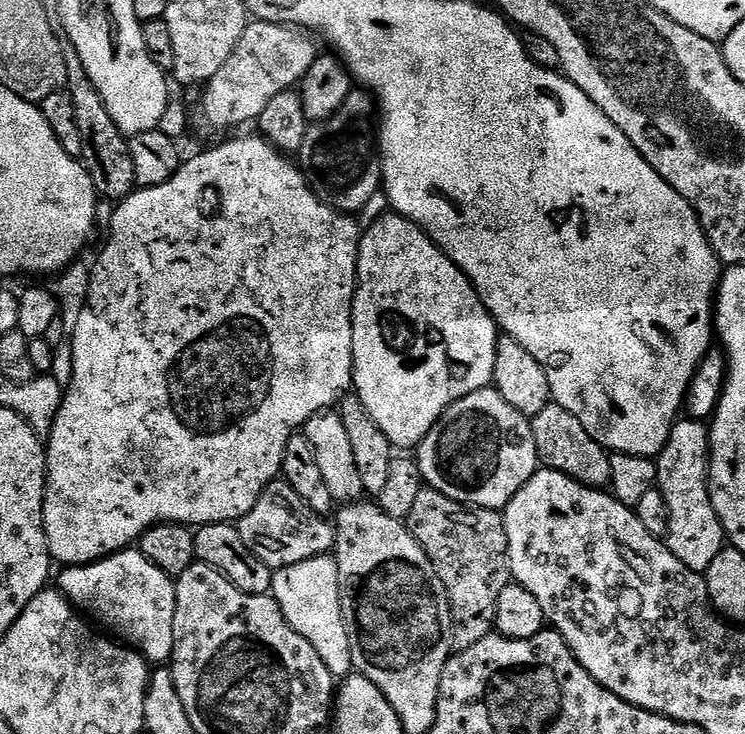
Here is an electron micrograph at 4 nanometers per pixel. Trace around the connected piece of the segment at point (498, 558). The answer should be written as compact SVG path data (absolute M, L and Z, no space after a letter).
M425 486L410 509L406 527L418 546L426 550L438 578L442 578L442 586L446 586L452 619L453 649L456 652L470 650L470 646L482 642L482 638L493 635L498 597L512 580L512 572L508 568L508 539L503 515L495 508L474 508L460 504L454 498L446 498L446 494Z

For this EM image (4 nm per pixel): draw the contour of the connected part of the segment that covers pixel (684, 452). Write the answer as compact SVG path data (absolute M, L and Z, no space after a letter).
M687 418L677 419L670 430L670 438L666 446L660 451L660 455L655 457L656 462L656 482L660 492L666 498L666 506L670 506L670 530L666 537L668 549L690 570L698 573L705 573L718 558L718 554L726 546L724 527L710 502L708 493L708 434L710 428L703 420L689 420Z

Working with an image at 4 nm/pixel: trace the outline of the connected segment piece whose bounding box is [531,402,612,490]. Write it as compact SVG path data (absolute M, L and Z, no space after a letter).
M553 402L546 406L546 410L542 410L542 414L531 417L531 421L534 442L543 467L553 468L555 472L566 474L588 488L604 490L611 485L608 449L602 447L594 438L590 438L586 426L582 426L582 422L578 422L578 418L570 414L570 410Z

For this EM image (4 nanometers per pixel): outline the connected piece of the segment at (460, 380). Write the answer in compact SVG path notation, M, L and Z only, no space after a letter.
M386 214L378 218L369 228L363 229L360 249L356 259L356 297L352 303L352 329L354 330L354 354L352 355L352 378L355 395L359 396L362 406L370 410L370 418L382 426L382 434L397 449L415 449L429 430L440 421L440 415L456 400L461 400L467 392L476 392L489 383L492 374L492 359L496 356L498 329L495 318L488 313L480 301L480 295L469 281L468 276L446 255L443 250L414 222L404 216Z

